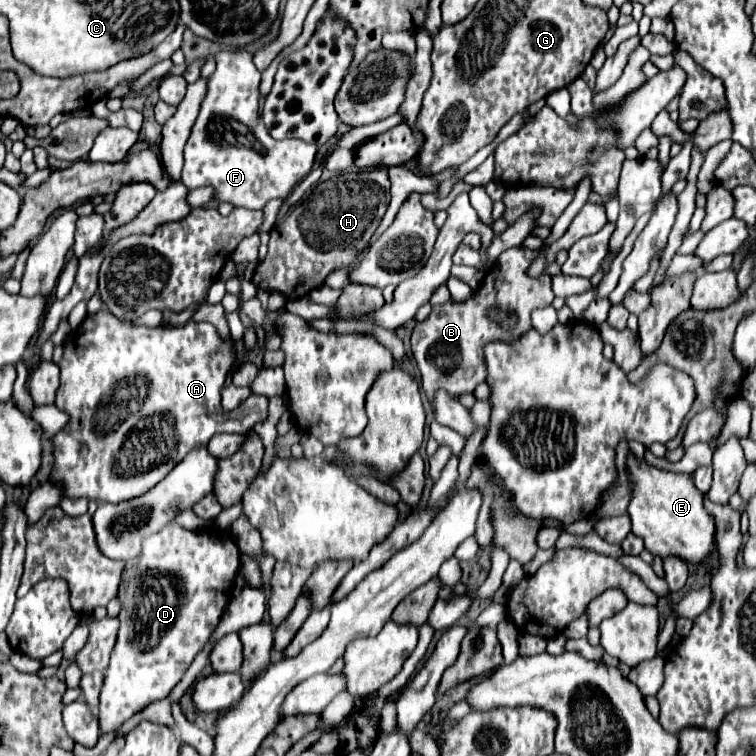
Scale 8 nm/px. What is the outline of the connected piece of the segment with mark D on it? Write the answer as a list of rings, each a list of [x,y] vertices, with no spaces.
[[[172,521],[172,525],[166,525],[160,533],[144,541],[140,557],[128,561],[118,591],[122,601],[118,641],[100,693],[98,721],[104,735],[120,729],[126,719],[142,711],[148,703],[168,697],[174,685],[182,679],[194,657],[208,643],[208,637],[216,629],[218,619],[230,601],[234,577],[240,569],[240,557],[240,549],[226,531],[188,531]]]

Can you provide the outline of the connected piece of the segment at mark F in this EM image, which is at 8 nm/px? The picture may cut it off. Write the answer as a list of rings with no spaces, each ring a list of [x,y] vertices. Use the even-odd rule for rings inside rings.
[[[246,49],[220,51],[214,59],[216,71],[208,77],[208,93],[184,149],[182,183],[188,189],[214,187],[218,203],[230,201],[236,207],[262,209],[270,199],[286,199],[294,185],[310,173],[316,145],[300,139],[276,141],[268,135],[258,115],[260,73]]]

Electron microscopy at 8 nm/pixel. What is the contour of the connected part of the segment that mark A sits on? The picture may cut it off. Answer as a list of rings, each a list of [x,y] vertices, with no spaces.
[[[100,309],[98,313],[92,313],[84,319],[84,323],[74,329],[66,339],[64,339],[64,357],[60,361],[60,389],[56,395],[56,407],[60,411],[66,411],[70,415],[70,423],[54,437],[54,469],[52,469],[52,479],[64,483],[64,493],[66,497],[86,497],[86,499],[96,499],[96,501],[108,501],[108,503],[118,504],[146,493],[152,489],[152,485],[158,485],[194,447],[204,445],[214,433],[246,433],[250,431],[258,421],[264,421],[268,415],[268,397],[266,395],[250,395],[240,407],[234,411],[224,413],[221,407],[221,391],[226,377],[230,375],[236,359],[234,359],[234,343],[232,341],[222,341],[216,333],[216,329],[210,323],[196,323],[188,321],[184,327],[172,327],[172,329],[152,329],[146,325],[132,325],[132,323],[122,323],[108,313],[108,309]]]

